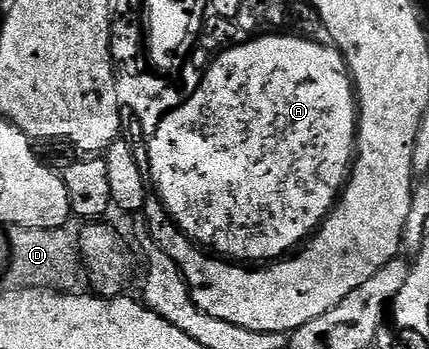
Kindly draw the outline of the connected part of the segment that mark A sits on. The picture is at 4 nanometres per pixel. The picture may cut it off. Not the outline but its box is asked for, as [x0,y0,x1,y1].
[148,35,360,263]

